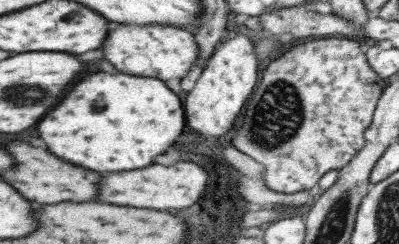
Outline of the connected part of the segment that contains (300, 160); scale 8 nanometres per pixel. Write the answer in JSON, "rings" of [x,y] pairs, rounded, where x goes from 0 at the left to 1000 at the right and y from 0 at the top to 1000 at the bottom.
{"rings":[[[815,152],[797,164],[774,164],[772,172],[752,176],[749,184],[729,189],[729,209],[712,209],[702,234],[684,242],[674,258],[654,307],[654,332],[644,348],[644,365],[629,381],[619,406],[614,439],[614,463],[609,463],[609,492],[604,525],[589,541],[589,557],[579,574],[579,594],[594,619],[604,619],[609,635],[629,643],[644,668],[652,668],[662,684],[662,705],[654,734],[662,754],[684,783],[699,791],[739,791],[739,787],[769,787],[794,738],[820,701],[830,693],[855,693],[910,607],[910,545],[930,516],[930,488],[945,426],[945,410],[957,381],[960,328],[945,311],[945,303],[930,283],[930,270],[917,246],[915,213],[905,201],[900,180],[872,156],[830,156]]]}

